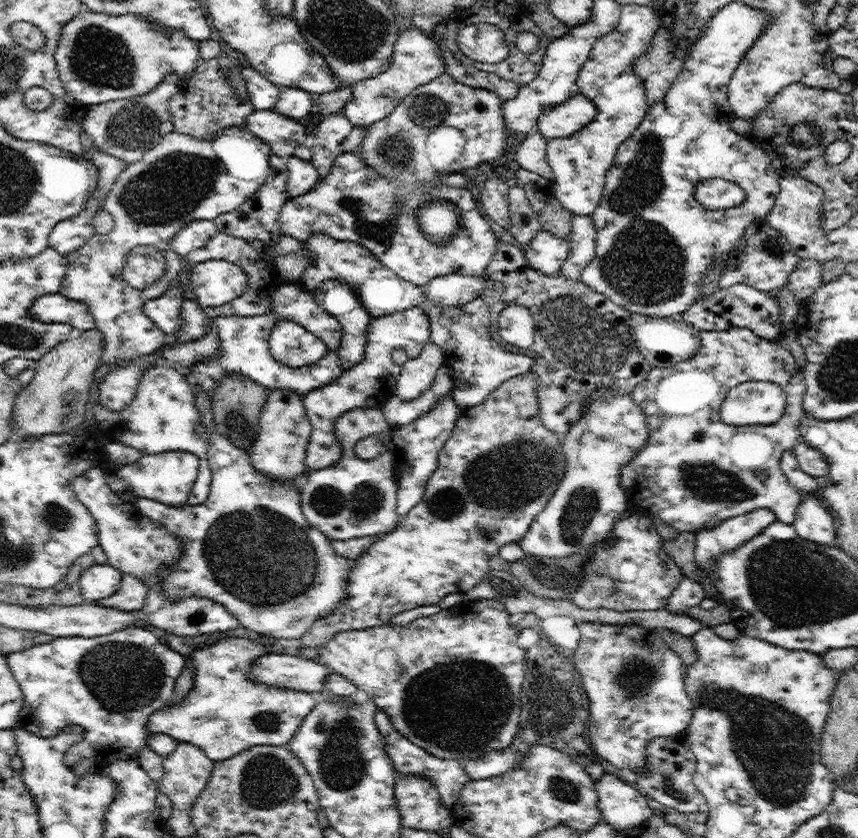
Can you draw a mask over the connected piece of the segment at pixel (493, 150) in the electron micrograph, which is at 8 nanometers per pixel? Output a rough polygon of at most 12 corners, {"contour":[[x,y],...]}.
{"contour":[[444,72],[365,127],[363,161],[438,186],[506,149],[495,92]]}

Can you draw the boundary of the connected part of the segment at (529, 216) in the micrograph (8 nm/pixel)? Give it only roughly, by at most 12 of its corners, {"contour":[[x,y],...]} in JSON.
{"contour":[[509,187],[509,232],[525,246],[541,230],[524,190]]}

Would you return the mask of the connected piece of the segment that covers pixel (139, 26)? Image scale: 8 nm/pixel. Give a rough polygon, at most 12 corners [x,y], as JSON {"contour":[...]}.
{"contour":[[79,12],[54,58],[84,108],[182,82],[199,44],[132,13]]}

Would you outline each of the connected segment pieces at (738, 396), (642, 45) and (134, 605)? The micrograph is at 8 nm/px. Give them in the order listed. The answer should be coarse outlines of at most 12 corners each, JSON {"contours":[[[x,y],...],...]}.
{"contours":[[[780,385],[732,387],[720,416],[734,426],[769,425],[786,412]],[[621,5],[576,81],[589,125],[547,142],[552,194],[574,215],[601,201],[618,147],[649,111],[634,65],[663,25]],[[126,572],[120,588],[102,606],[142,611],[147,584]]]}

